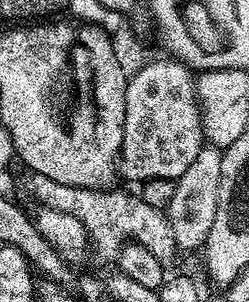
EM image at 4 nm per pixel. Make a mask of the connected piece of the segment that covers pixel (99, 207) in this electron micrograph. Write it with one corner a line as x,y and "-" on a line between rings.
30,173
28,177
29,194
41,205
39,207
45,210
70,213
71,216
77,217
85,226
90,243
97,238
97,214
101,214
101,222
105,222
105,226
101,226
101,230
105,230
105,234
128,234
131,238
137,234
133,241
139,243
143,248
147,248
147,252
151,252
151,256
155,256
155,260
162,264
168,264
172,260
173,254
175,255
173,229
166,211
151,208
151,204
147,204
136,193
128,194
125,190
117,190
118,188
88,190
78,186
55,184
55,180
47,180
47,176
42,174

